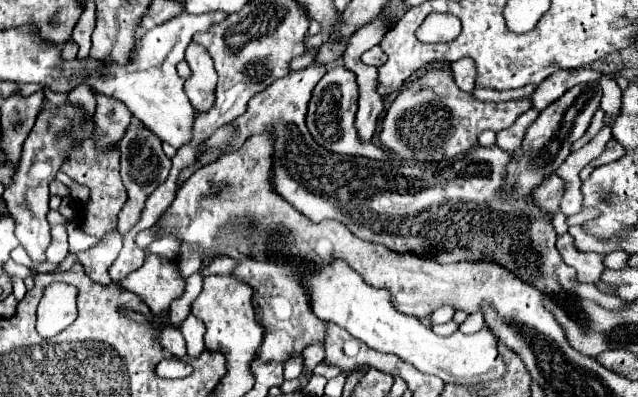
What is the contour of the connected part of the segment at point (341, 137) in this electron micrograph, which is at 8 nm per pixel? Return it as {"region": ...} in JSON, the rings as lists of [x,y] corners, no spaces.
{"region":[[[334,65],[328,73],[316,83],[306,115],[306,125],[314,137],[314,141],[328,151],[342,153],[342,155],[360,155],[370,159],[390,159],[390,153],[382,151],[372,143],[362,143],[358,133],[354,131],[354,115],[358,111],[358,89],[356,89],[356,75],[346,69],[344,65]]]}

